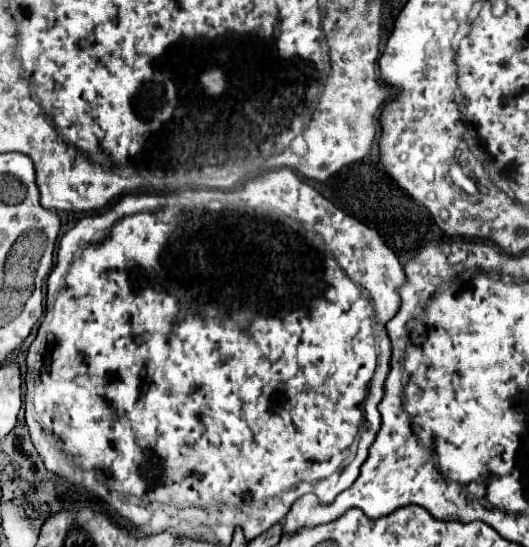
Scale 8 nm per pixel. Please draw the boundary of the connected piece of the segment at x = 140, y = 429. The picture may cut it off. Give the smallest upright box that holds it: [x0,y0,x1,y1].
[24,169,406,523]

